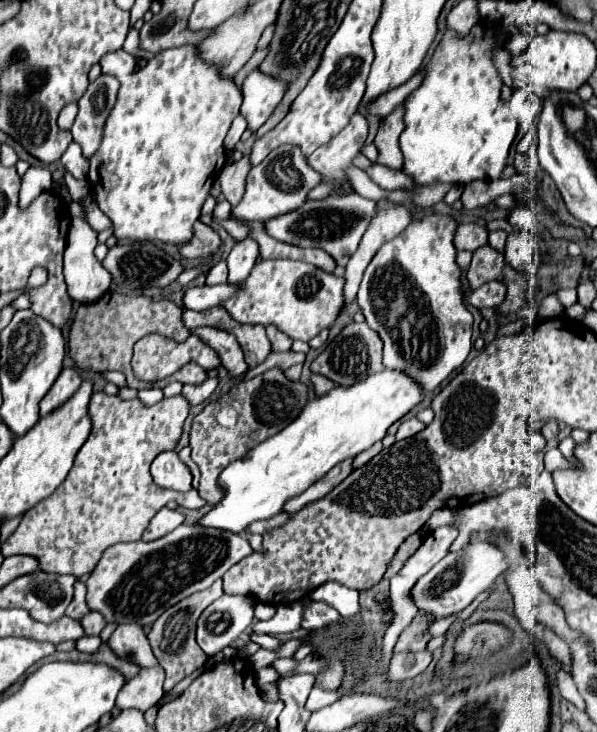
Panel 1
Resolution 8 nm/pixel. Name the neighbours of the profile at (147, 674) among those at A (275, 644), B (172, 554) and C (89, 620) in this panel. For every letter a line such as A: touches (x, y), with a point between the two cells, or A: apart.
A: apart
B: apart
C: apart

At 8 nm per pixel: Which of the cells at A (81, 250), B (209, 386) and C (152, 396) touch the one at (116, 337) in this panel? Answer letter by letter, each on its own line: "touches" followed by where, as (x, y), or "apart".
A: touches (96, 299)
B: touches (196, 384)
C: touches (151, 387)

